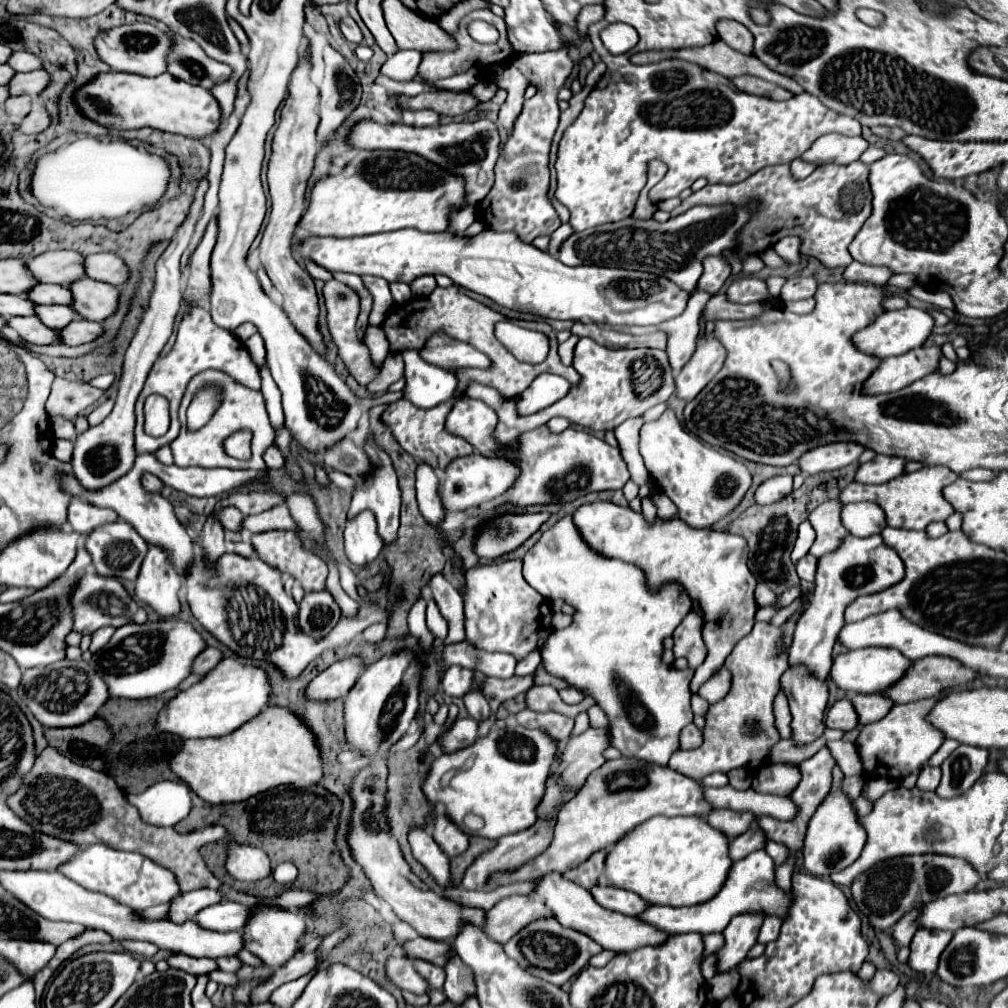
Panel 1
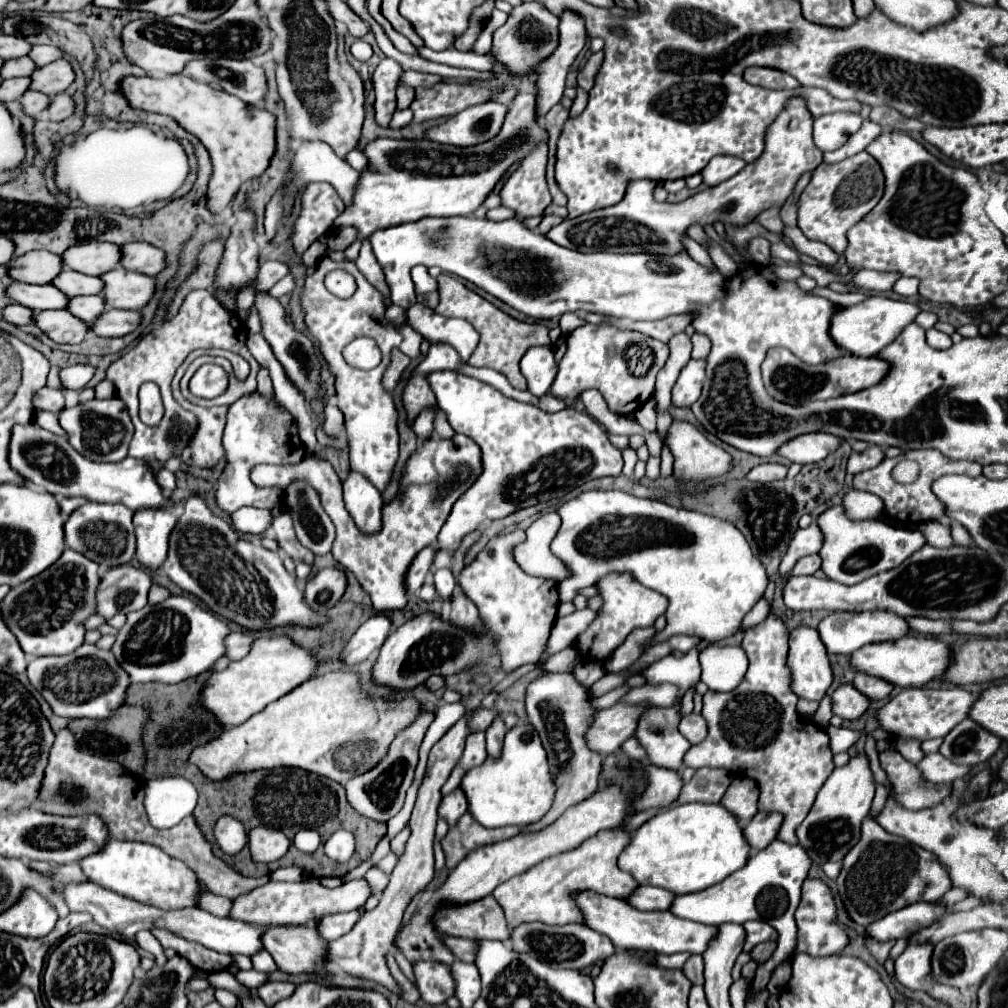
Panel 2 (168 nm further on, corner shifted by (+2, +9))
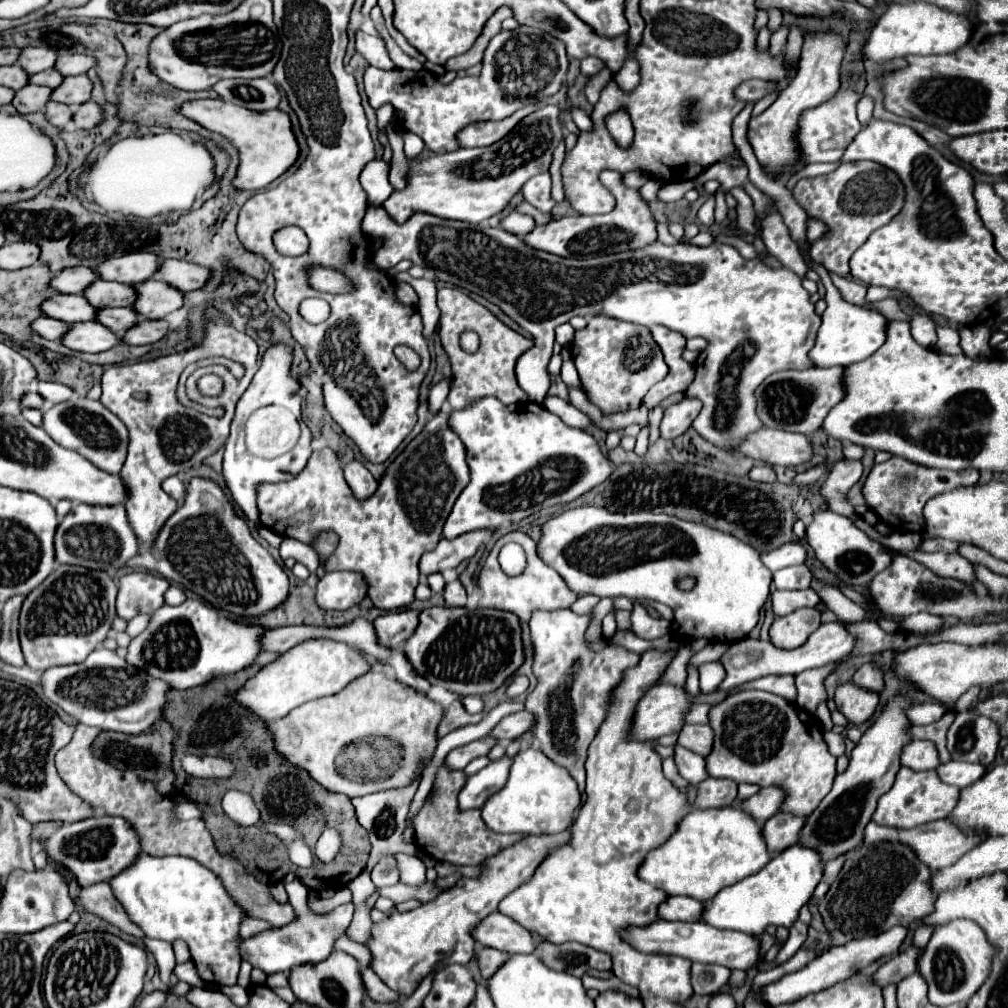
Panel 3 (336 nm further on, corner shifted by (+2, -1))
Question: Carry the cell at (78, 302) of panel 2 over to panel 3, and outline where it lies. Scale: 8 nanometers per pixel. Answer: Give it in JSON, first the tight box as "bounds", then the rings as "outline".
{"bounds":[97,308,139,336],"outline":[[[103,308],[99,310],[97,320],[115,334],[123,336],[129,328],[133,328],[139,322],[139,314],[133,308]]]}

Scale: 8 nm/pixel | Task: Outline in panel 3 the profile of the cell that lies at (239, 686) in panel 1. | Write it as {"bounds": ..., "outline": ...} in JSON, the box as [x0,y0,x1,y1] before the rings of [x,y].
{"bounds":[235,640,371,722],"outline":[[[307,640],[291,650],[287,650],[279,660],[267,664],[251,678],[237,694],[235,700],[241,706],[247,706],[261,720],[273,722],[287,716],[293,708],[317,700],[323,696],[331,696],[345,686],[349,686],[355,678],[361,678],[371,670],[371,664],[365,656],[353,650],[349,644],[333,642],[333,640]]]}

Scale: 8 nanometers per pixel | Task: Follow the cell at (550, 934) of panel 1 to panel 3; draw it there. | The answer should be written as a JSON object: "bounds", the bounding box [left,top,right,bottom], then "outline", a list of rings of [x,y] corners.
{"bounds":[537,942,611,978],"outline":[[[543,942],[537,944],[537,954],[549,968],[559,972],[569,972],[579,978],[587,972],[587,968],[595,968],[601,972],[611,970],[609,954],[579,942],[565,942],[565,944]]]}

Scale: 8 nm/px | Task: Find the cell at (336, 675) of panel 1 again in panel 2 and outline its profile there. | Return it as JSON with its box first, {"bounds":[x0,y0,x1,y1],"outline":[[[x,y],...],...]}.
{"bounds":[341,614,391,666],"outline":[[[383,614],[371,616],[365,624],[361,624],[361,628],[345,644],[341,662],[347,666],[365,662],[367,658],[371,658],[375,654],[375,650],[379,650],[383,646],[383,642],[389,636],[389,630],[391,630],[391,620],[387,616],[383,616]]]}

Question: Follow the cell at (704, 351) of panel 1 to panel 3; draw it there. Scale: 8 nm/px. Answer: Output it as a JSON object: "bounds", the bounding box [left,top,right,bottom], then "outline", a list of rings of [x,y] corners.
{"bounds":[661,398,701,440],"outline":[[[683,398],[679,404],[669,406],[665,410],[665,416],[661,420],[661,438],[673,440],[689,430],[693,424],[693,418],[701,412],[701,402],[695,398]]]}

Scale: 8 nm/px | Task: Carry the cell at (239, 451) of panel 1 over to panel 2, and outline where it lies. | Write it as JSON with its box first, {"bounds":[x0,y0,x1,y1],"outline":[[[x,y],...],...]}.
{"bounds":[217,392,305,514],"outline":[[[257,392],[239,398],[231,404],[227,414],[227,426],[223,432],[223,448],[227,454],[227,466],[217,484],[217,506],[233,514],[241,506],[255,506],[255,508],[275,508],[281,504],[283,490],[281,488],[267,488],[259,490],[247,474],[257,464],[297,464],[303,460],[305,450],[300,438],[297,438],[298,427],[291,414],[276,400],[263,400]]]}

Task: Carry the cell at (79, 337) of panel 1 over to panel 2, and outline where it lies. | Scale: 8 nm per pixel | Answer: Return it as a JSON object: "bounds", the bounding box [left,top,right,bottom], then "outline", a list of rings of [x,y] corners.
{"bounds":[91,310,141,336],"outline":[[[107,310],[91,324],[91,336],[125,336],[139,326],[141,314],[133,310]]]}

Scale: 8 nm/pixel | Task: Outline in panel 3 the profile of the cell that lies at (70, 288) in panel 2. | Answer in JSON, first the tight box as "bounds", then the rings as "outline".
{"bounds":[85,280,137,308],"outline":[[[97,280],[91,288],[85,290],[85,298],[97,308],[115,308],[115,306],[133,306],[137,300],[135,286],[121,282]]]}

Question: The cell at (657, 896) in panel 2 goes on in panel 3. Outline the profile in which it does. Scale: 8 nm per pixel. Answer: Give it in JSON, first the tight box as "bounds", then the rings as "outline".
{"bounds":[659,896,703,920],"outline":[[[669,896],[659,906],[659,916],[663,920],[701,920],[703,916],[703,902],[687,896]]]}

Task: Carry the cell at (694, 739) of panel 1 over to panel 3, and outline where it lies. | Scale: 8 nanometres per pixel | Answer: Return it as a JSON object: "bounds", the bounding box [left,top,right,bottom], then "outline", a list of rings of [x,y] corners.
{"bounds":[677,724,713,756],"outline":[[[685,724],[677,742],[695,754],[707,756],[713,748],[713,730],[711,730],[711,726]]]}

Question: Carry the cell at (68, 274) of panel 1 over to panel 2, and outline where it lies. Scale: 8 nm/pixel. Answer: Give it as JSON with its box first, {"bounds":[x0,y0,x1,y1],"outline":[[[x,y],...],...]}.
{"bounds":[63,242,119,276],"outline":[[[87,242],[67,248],[63,256],[63,266],[87,276],[99,276],[119,264],[119,246],[107,242]]]}

